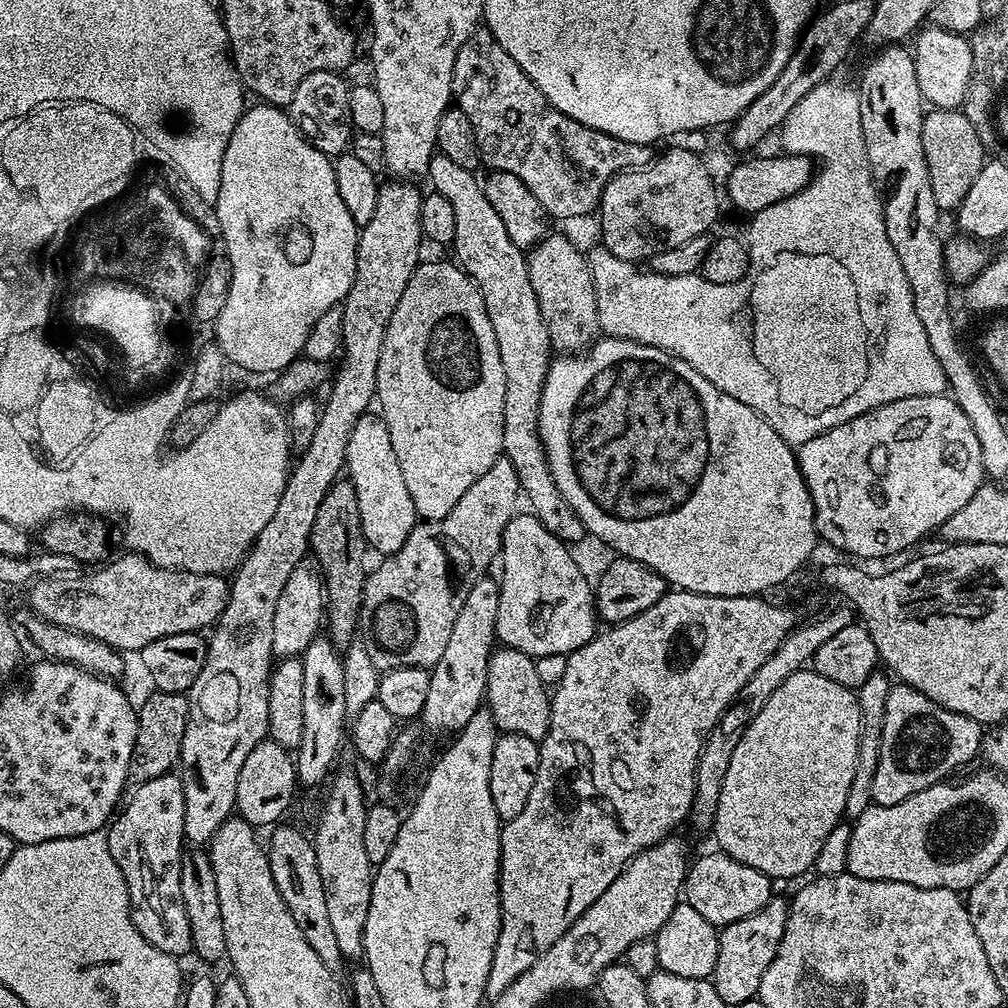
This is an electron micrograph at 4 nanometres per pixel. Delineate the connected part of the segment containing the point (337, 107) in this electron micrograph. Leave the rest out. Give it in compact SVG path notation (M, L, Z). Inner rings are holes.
M315 72L306 74L294 90L294 98L286 106L294 126L307 138L308 143L322 154L335 158L349 151L354 127L350 116L350 84L339 72Z

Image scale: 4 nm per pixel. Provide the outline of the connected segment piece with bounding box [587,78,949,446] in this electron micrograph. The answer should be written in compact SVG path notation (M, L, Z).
M833 78L814 86L794 110L784 119L778 129L780 144L790 156L811 156L818 162L818 171L812 181L798 194L786 198L782 202L774 202L774 206L766 206L766 210L755 213L754 220L760 228L752 224L746 235L748 250L748 272L738 282L729 284L709 284L699 282L676 282L675 277L663 276L651 270L639 272L637 265L631 260L623 260L610 254L607 248L597 246L593 252L587 253L590 274L594 282L594 294L598 306L598 322L600 332L604 336L617 336L623 340L637 340L646 346L654 346L666 350L670 355L682 358L706 382L718 386L722 394L730 394L730 398L738 398L738 402L746 402L750 410L757 412L762 419L770 422L774 430L787 444L799 446L810 442L810 438L818 438L826 430L834 426L842 426L842 422L850 422L850 418L858 418L886 402L898 402L902 398L915 396L943 396L949 391L948 379L934 358L934 350L930 350L930 338L926 338L926 330L922 330L922 322L918 322L918 314L914 310L914 298L910 294L910 282L906 282L906 270L902 270L902 262L898 262L898 254L894 254L894 246L890 246L890 238L886 238L886 222L884 221L884 201L868 169L868 155L864 149L862 134L862 118L860 117L860 97L857 89L848 84L839 84Z

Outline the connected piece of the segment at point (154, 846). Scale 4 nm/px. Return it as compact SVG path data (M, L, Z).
M169 774L135 785L133 792L136 793L132 797L127 797L128 805L126 800L107 829L110 854L114 854L114 862L118 862L122 878L126 878L132 921L138 934L142 934L150 946L184 958L192 952L190 918L186 918L182 886L178 882L180 844L185 843L184 782L179 775Z

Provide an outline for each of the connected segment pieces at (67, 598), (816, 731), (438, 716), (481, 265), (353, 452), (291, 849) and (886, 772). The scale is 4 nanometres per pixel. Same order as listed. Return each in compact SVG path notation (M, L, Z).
M124 555L128 556L120 556L117 560L109 559L107 563L100 566L105 568L100 568L97 572L83 572L83 570L61 572L36 580L27 589L31 611L46 622L57 624L83 636L98 638L121 654L139 653L140 649L150 646L150 642L158 642L158 638L166 638L166 634L211 629L220 619L224 603L228 600L229 581L223 575L178 572L175 568L160 567L146 556Z
M801 670L790 674L774 694L770 694L770 702L758 710L754 722L746 726L742 734L742 742L734 749L730 757L730 770L726 770L726 778L722 782L722 798L718 798L718 806L714 817L714 833L719 851L725 852L730 858L742 862L746 866L754 866L762 874L772 877L773 881L783 882L798 874L809 871L818 858L818 850L822 850L822 842L826 842L826 834L841 823L846 806L846 794L850 794L850 782L854 782L854 766L858 762L858 746L860 745L860 707L853 689L838 686L838 682L830 682L830 678L822 678L822 674L811 670Z
M481 575L474 586L470 586L470 594L466 594L466 602L462 602L462 610L458 610L458 618L450 633L450 643L442 653L442 658L430 670L430 691L426 694L426 706L422 713L422 721L428 728L436 732L452 732L459 734L474 718L474 714L481 711L486 700L486 682L488 681L488 660L494 651L496 639L496 619L498 618L498 598L500 585L491 575Z
M433 154L428 163L426 180L432 183L431 191L442 194L442 198L450 201L450 207L454 210L454 238L450 248L451 251L456 251L455 263L472 277L480 289L490 326L494 326L494 338L498 338L502 374L506 374L503 455L518 474L523 499L526 504L528 500L532 507L529 508L531 515L536 516L538 522L542 522L542 526L546 526L546 530L550 530L550 534L554 534L559 540L573 542L572 540L585 539L584 523L574 514L574 510L566 502L566 498L562 498L558 486L553 482L548 456L544 453L544 443L540 441L540 399L554 349L546 334L534 286L530 286L525 253L518 246L514 246L514 242L510 242L510 234L506 234L502 218L498 218L494 206L490 206L490 198L486 198L484 185L476 172L450 162L450 158Z
M376 414L361 416L350 434L344 463L347 479L357 492L365 545L379 554L396 552L406 542L418 517L414 498L410 498L410 490L406 490L402 470L398 467L398 458L394 458L394 445L390 442L390 430L384 419Z
M288 822L273 827L271 832L272 837L266 840L266 851L274 886L278 886L278 894L282 894L286 910L290 910L290 918L294 918L302 938L306 938L306 943L314 949L314 954L318 954L322 966L330 970L335 980L343 981L346 976L346 958L342 950L338 950L338 942L330 923L330 914L326 907L326 890L322 890L322 874L318 874L315 843L309 837L307 840L298 829L291 828Z
M893 683L890 698L886 698L886 718L882 726L880 739L880 757L878 770L874 770L874 786L872 802L878 806L894 806L894 802L902 802L910 798L910 794L918 794L918 790L926 790L930 786L947 781L955 768L971 762L982 752L982 725L966 718L966 714L954 714L938 702L930 702L926 694L914 690L909 684Z

